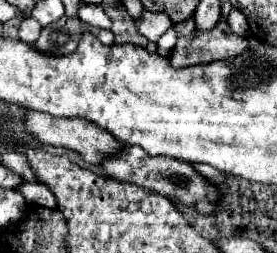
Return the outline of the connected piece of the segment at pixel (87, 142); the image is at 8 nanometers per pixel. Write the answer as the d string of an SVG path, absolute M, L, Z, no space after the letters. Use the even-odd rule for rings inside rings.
M30 111L26 117L26 131L32 133L34 137L38 137L42 143L48 143L54 147L60 145L60 147L66 147L66 149L80 153L82 159L86 163L92 163L92 165L100 165L106 157L120 153L124 149L124 145L118 143L118 139L114 139L108 131L102 131L98 125L94 125L86 119L62 119L62 117L42 115L38 111Z

